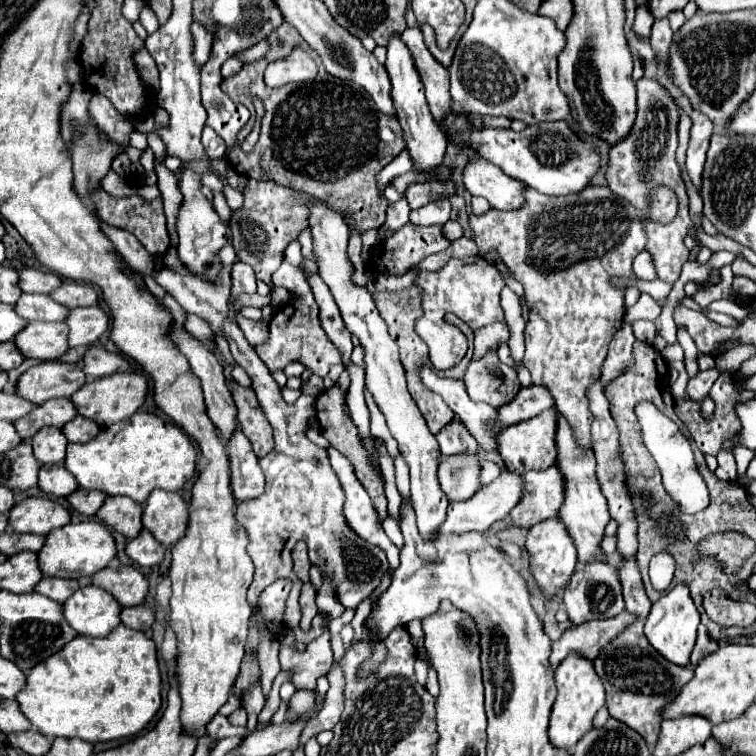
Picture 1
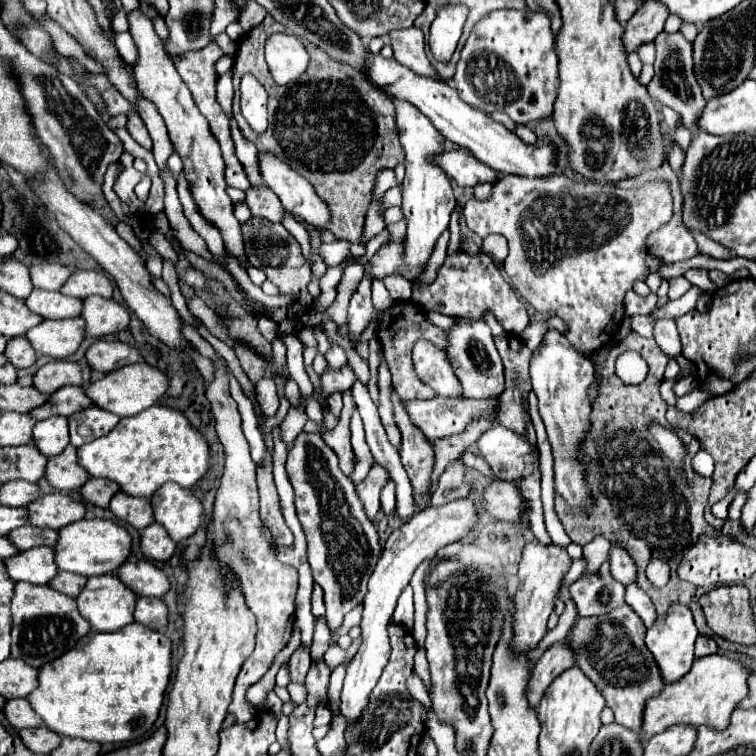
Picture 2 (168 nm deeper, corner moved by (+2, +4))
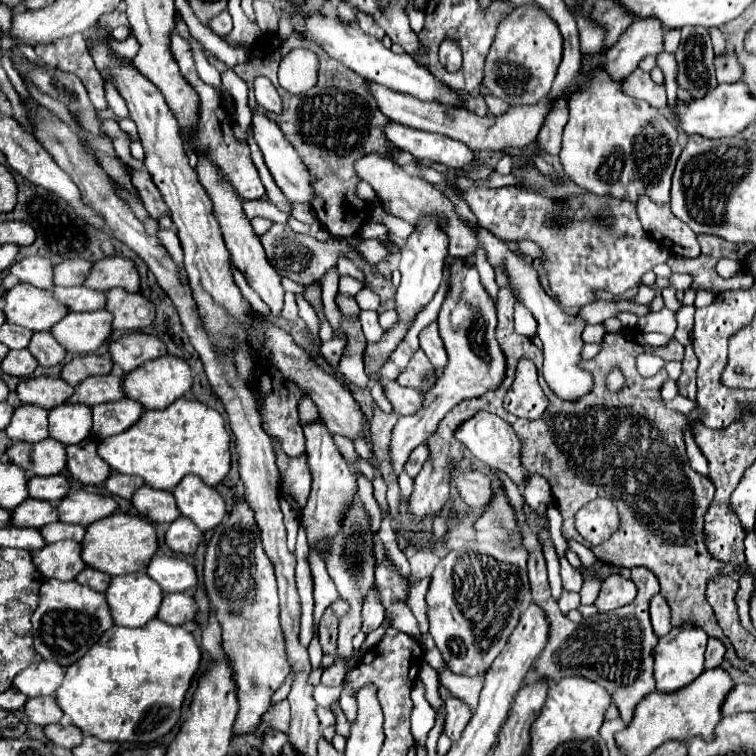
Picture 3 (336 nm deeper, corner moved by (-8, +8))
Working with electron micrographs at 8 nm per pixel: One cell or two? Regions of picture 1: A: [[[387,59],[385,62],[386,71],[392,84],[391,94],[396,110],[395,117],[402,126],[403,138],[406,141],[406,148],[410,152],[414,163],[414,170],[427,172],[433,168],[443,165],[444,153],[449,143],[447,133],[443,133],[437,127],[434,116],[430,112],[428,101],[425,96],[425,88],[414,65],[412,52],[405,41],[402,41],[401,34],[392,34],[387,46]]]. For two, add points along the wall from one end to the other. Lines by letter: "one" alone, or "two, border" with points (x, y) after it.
A: one

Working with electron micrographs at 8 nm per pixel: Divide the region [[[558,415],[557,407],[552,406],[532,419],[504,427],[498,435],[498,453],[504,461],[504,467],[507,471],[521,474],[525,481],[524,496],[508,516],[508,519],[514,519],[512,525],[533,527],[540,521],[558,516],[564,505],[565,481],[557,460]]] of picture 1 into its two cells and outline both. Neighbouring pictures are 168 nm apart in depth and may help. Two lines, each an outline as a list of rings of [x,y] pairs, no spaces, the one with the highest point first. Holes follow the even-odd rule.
[[[552,406],[532,419],[504,427],[504,430],[498,435],[498,453],[507,471],[523,474],[530,470],[547,469],[556,462],[558,415],[557,407]]]
[[[558,460],[547,469],[521,474],[525,492],[518,506],[510,511],[512,525],[530,528],[534,524],[555,518],[565,501],[565,481]]]

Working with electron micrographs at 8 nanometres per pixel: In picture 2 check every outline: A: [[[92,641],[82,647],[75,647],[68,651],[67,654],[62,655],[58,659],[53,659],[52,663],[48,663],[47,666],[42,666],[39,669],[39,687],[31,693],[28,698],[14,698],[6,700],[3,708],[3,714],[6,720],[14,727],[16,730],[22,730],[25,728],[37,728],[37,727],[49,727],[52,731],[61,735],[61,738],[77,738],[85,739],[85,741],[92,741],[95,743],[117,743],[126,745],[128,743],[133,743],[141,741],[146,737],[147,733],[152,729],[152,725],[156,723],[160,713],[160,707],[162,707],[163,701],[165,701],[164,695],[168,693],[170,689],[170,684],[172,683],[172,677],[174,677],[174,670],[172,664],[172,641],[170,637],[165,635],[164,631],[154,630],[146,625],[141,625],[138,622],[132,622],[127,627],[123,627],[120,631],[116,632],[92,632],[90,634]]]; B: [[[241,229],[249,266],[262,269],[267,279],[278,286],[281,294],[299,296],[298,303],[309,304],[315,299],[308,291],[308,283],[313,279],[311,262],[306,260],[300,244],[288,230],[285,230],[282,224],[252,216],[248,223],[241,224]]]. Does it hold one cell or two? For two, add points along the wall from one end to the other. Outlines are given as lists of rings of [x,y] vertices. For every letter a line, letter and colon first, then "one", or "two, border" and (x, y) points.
A: two, border (28, 698), (30, 707), (45, 725)
B: one

